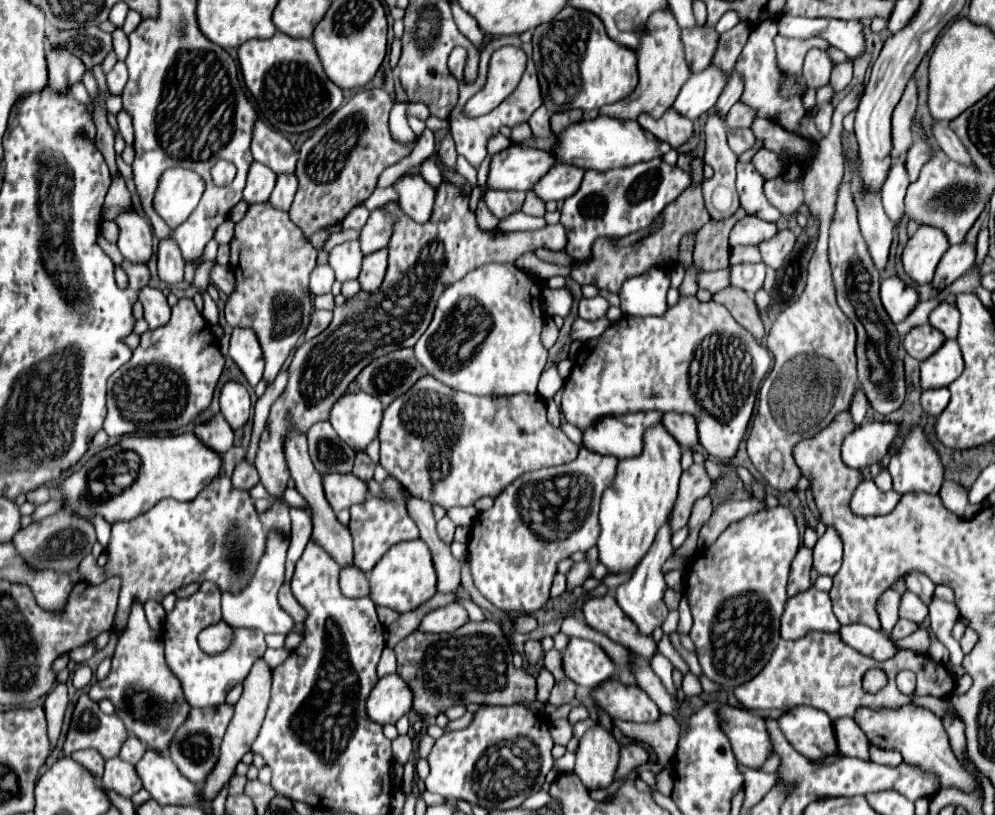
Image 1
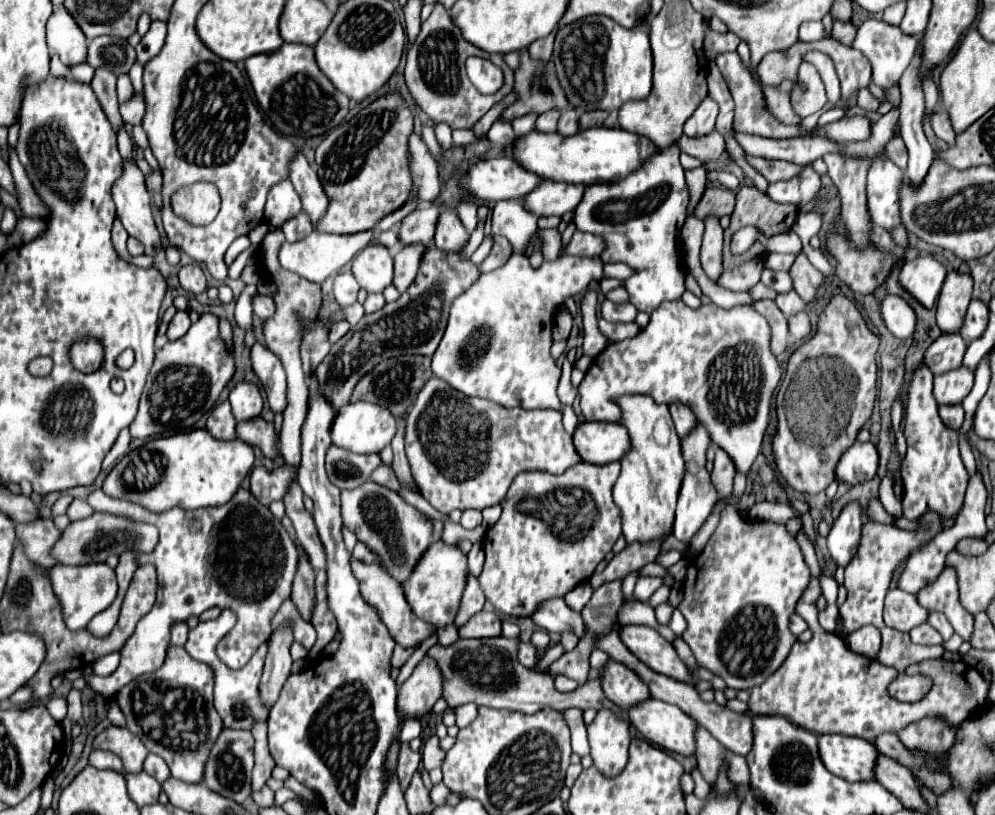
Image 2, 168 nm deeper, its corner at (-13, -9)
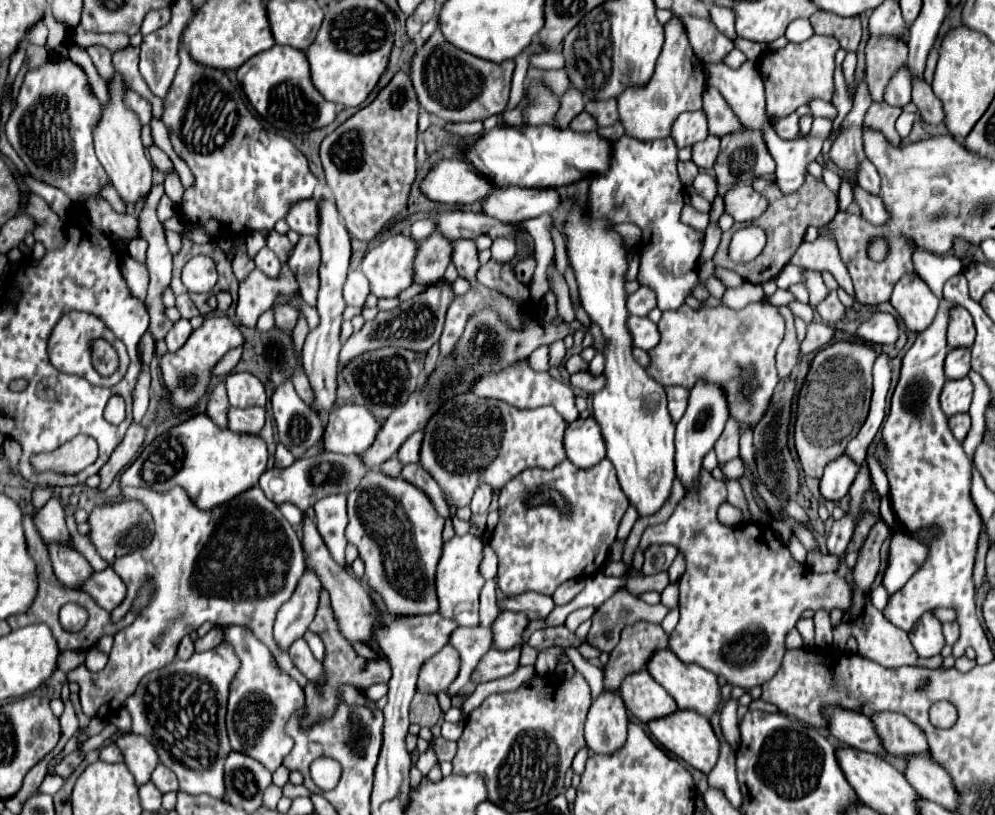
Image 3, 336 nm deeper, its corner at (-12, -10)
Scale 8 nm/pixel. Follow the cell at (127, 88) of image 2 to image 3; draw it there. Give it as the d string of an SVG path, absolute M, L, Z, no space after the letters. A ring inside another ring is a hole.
M128 90L128 92L124 94L124 104L126 104L132 112L138 114L138 118L140 118L142 124L148 124L148 122L150 122L150 118L152 118L152 108L150 108L150 104L148 104L140 94Z

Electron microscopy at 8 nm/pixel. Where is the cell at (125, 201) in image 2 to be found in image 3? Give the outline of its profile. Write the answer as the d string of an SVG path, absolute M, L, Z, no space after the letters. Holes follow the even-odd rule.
M116 74L112 82L108 84L110 88L110 104L102 108L102 118L94 128L94 146L96 146L96 156L100 164L104 166L112 186L116 188L118 196L124 200L124 204L138 204L144 200L150 192L152 186L152 164L146 158L144 144L140 140L140 120L132 110L128 110L122 102L124 96L124 82Z

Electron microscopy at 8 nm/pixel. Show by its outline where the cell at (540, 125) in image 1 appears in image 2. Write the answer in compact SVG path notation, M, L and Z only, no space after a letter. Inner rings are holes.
M567 109L567 111L563 111L563 115L561 115L561 119L559 119L559 127L557 127L557 131L563 133L563 135L575 135L575 133L579 131L579 123L577 123L577 119L579 119L579 115L577 115L575 109Z

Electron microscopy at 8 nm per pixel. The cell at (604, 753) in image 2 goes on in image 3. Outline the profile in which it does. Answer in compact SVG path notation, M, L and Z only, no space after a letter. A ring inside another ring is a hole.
M600 694L588 712L586 744L596 754L614 754L626 744L628 712L618 694Z

